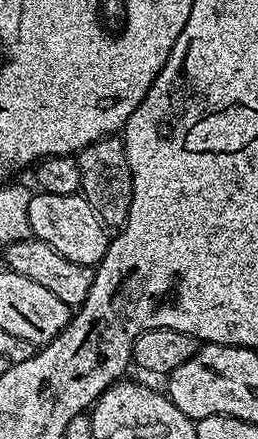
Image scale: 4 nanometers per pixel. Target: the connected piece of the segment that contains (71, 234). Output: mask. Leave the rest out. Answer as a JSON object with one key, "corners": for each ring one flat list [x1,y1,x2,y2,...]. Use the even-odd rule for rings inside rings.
{"corners":[[42,193,32,194,29,201,29,225,31,235,36,239,45,241,65,261,77,261,77,265,98,265,107,252,109,242,108,228,89,209,89,201,83,199,82,194,78,195,45,195]]}

